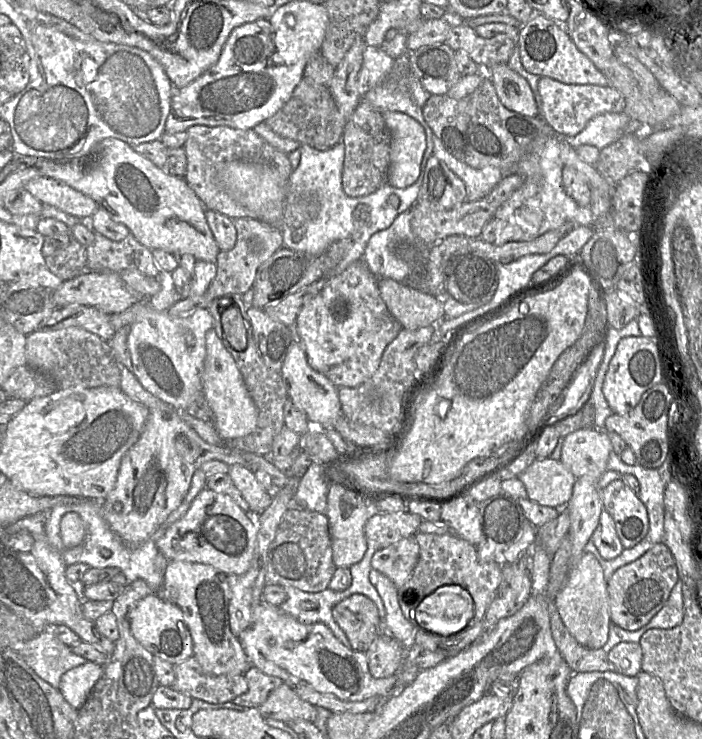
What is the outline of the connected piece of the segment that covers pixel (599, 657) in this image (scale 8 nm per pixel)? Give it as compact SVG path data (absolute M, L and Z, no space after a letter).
M555 602L549 603L549 617L551 634L556 648L572 671L577 673L593 671L616 672L615 666L602 648L589 649L581 646L570 634L562 622Z

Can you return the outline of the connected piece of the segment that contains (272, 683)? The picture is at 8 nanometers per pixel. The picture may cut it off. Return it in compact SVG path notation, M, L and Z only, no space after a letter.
M251 666L243 676L247 681L248 689L232 702L246 708L257 708L273 690L284 684L281 678L267 675L254 666Z

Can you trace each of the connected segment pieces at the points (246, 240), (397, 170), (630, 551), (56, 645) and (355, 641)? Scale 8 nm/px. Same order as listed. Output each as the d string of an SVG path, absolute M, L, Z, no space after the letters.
M255 218L232 219L237 232L235 246L222 251L216 258L216 275L206 290L210 299L220 298L227 294L244 294L254 285L259 267L277 250L283 247L282 232L276 225L269 225Z
M386 111L383 118L391 133L388 182L394 187L406 188L419 177L426 134L415 119L404 113Z
M612 451L609 455L607 467L608 467L608 470L614 470L620 473L621 475L631 474L637 478L637 480L640 483L640 491L639 491L638 497L646 506L648 517L649 517L649 529L644 539L632 548L623 549L621 554L612 560L606 560L600 555L600 553L598 552L598 549L595 547L591 538L587 542L584 548L584 552L592 553L596 557L596 559L599 561L603 569L604 578L608 582L610 578L612 577L613 573L618 568L637 560L646 551L652 548L655 544L663 541L664 517L665 517L665 510L664 510L664 488L665 487L664 487L664 480L661 477L658 469L645 468L638 464L628 465L624 463L614 451Z
M44 628L33 639L21 642L13 648L40 678L57 689L66 671L87 661L60 641L53 628Z
M353 594L336 604L332 616L355 651L367 652L383 631L376 605L362 594Z

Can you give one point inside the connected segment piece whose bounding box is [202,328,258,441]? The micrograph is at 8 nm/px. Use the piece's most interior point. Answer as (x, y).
(236, 415)

